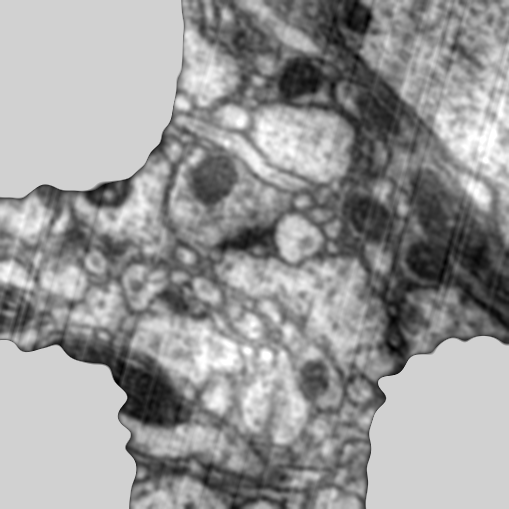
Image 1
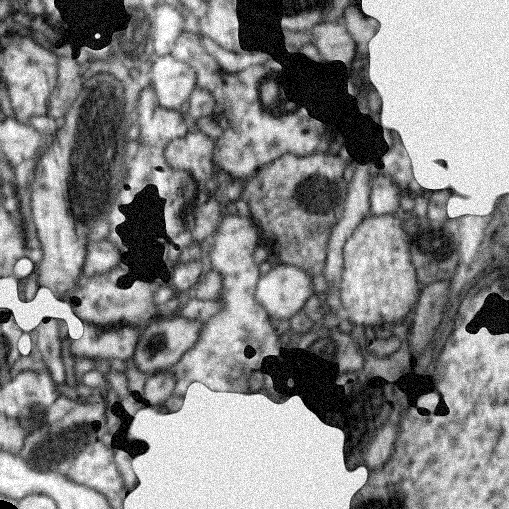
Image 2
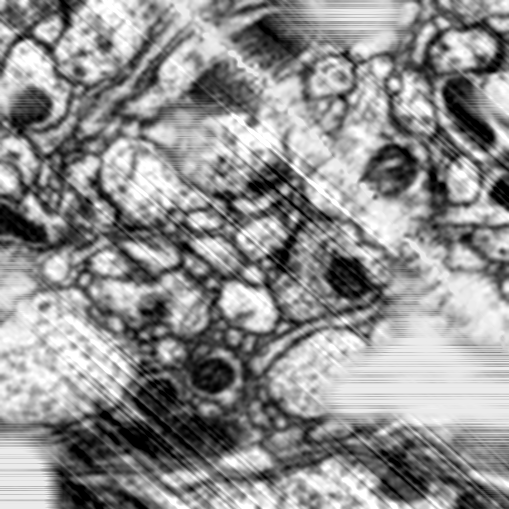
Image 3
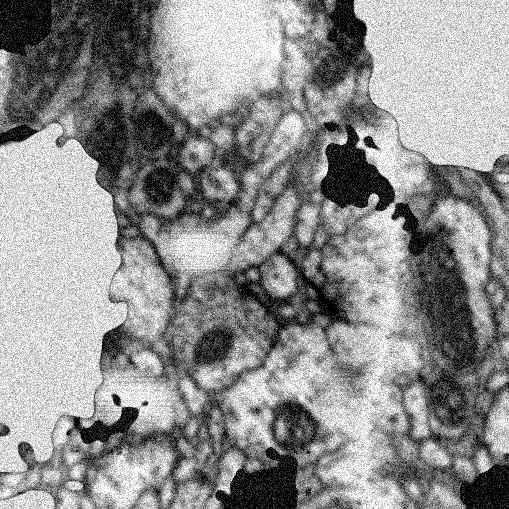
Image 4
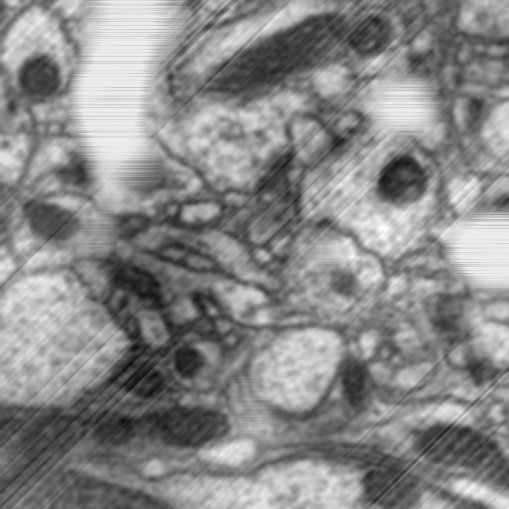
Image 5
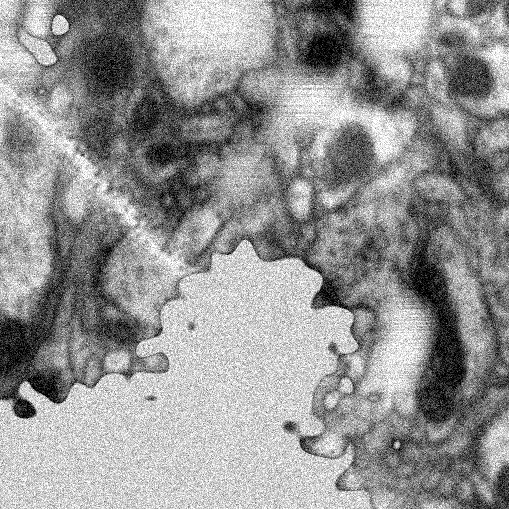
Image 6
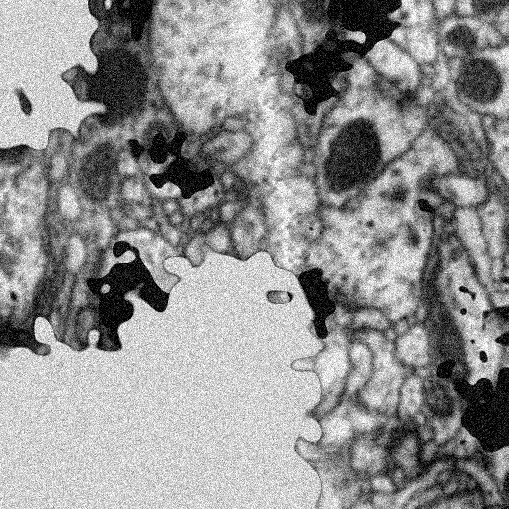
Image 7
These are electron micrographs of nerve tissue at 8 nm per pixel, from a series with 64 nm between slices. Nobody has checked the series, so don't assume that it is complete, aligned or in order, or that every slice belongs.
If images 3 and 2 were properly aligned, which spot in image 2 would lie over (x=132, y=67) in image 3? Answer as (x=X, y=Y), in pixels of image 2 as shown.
(x=22, y=243)

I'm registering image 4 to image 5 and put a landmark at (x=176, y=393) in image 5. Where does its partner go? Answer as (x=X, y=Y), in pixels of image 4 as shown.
(x=134, y=163)

